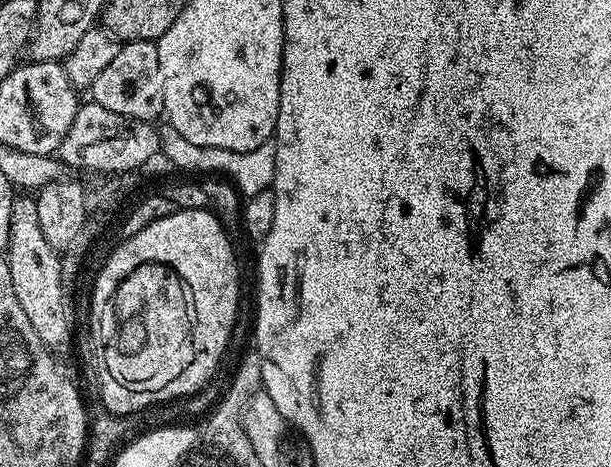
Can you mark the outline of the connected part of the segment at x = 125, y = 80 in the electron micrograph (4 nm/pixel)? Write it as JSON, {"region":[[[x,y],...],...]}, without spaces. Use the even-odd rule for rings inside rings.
{"region":[[[155,40],[123,42],[118,48],[116,58],[102,70],[96,81],[88,89],[93,102],[112,109],[124,117],[139,119],[145,123],[154,123],[164,115],[164,85],[158,60],[158,45]]]}

